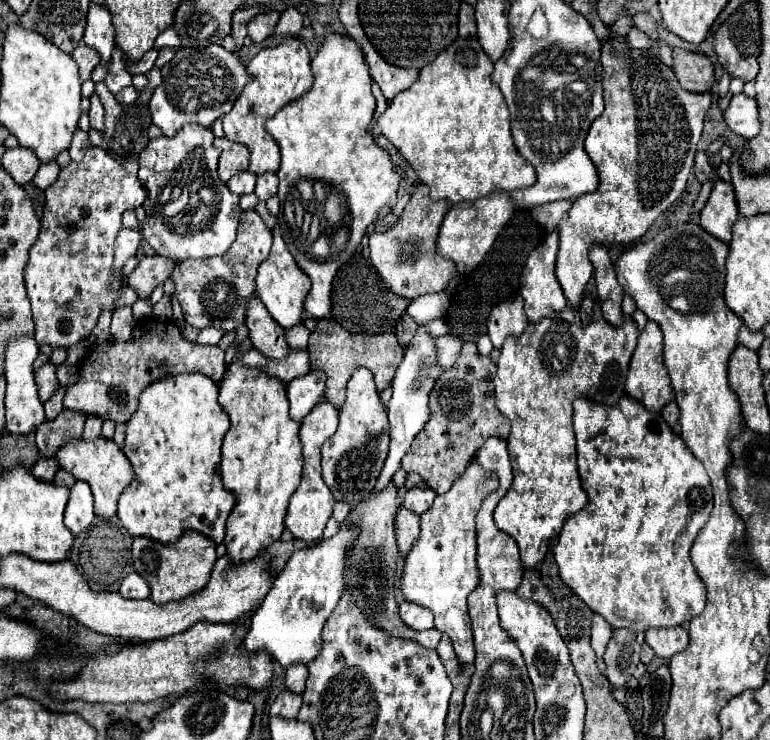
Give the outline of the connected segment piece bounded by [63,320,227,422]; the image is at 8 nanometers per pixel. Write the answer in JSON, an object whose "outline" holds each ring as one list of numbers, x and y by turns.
{"outline":[[147,320,135,328,127,342,109,340,99,344,95,352,81,364,79,378,67,386,63,406,85,414,97,414,115,422,127,422,137,408,141,390,161,376,183,372,201,372,213,382,219,382,225,372,225,354,217,346,187,342,171,320]]}

